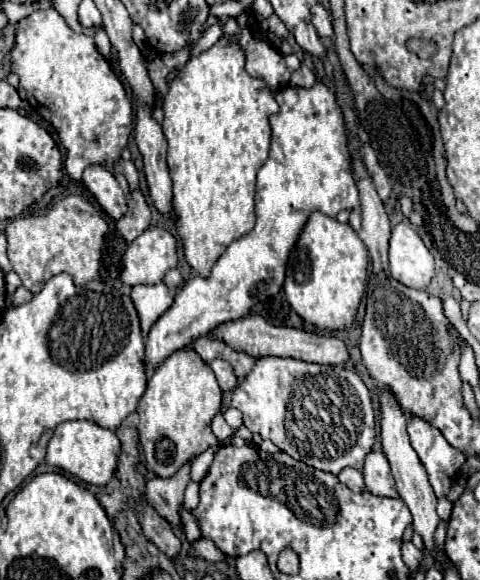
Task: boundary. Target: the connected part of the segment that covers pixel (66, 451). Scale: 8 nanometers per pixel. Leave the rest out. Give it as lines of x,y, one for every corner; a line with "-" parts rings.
73,420
73,422
63,422
55,428
47,444
45,462
49,466
61,468
63,472
87,484
107,484
115,474
117,454
119,454
119,438
115,436
113,430
101,428
89,420

